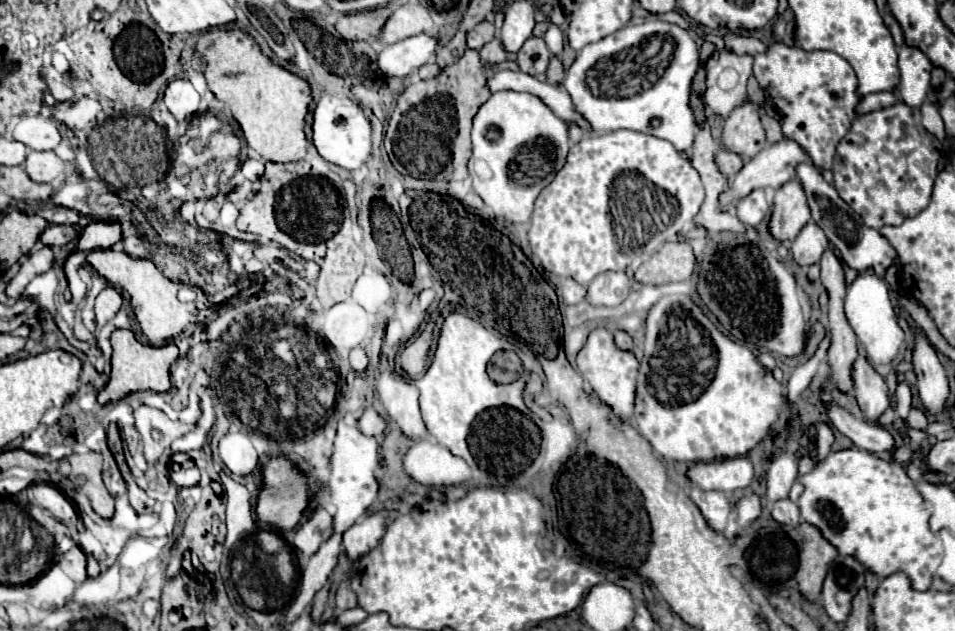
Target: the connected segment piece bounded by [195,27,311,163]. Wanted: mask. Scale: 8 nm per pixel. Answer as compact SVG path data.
M237 27L209 29L197 39L195 51L205 61L203 75L209 91L231 109L249 147L273 163L291 163L307 155L305 115L311 91L301 77L271 63L251 35Z

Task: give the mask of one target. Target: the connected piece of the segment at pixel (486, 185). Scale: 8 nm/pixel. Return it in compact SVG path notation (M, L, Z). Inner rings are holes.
M497 91L491 93L473 117L471 141L473 155L467 169L473 179L473 191L497 217L511 223L527 223L537 195L565 163L569 151L565 121L561 121L537 95ZM489 129L495 129L495 139L487 139Z

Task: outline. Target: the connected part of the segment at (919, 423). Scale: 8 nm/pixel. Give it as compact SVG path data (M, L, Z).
M911 409L909 417L907 417L907 423L909 423L909 427L913 427L913 429L927 427L927 419L925 419L925 415L923 415L919 409Z

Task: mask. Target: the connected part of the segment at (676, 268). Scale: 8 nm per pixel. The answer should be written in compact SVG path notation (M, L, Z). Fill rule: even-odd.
M665 243L637 271L635 279L645 285L665 285L685 281L695 269L693 249L687 243Z

